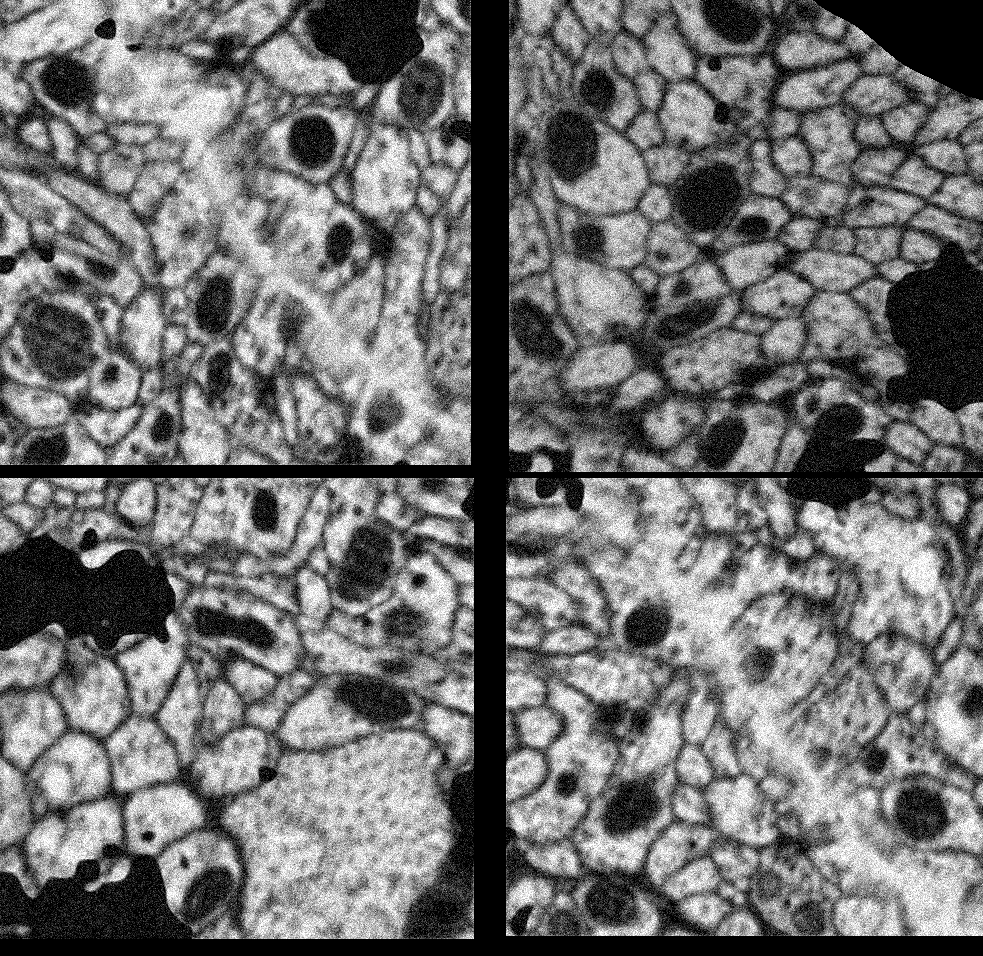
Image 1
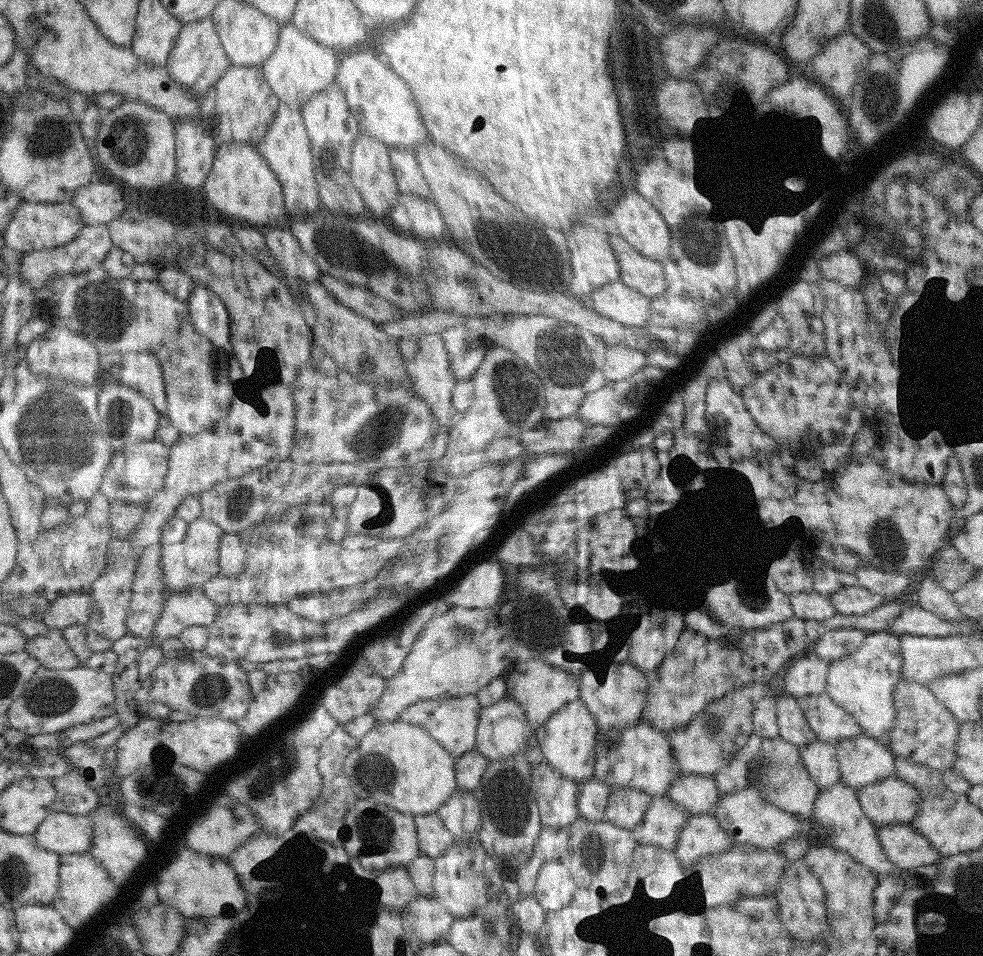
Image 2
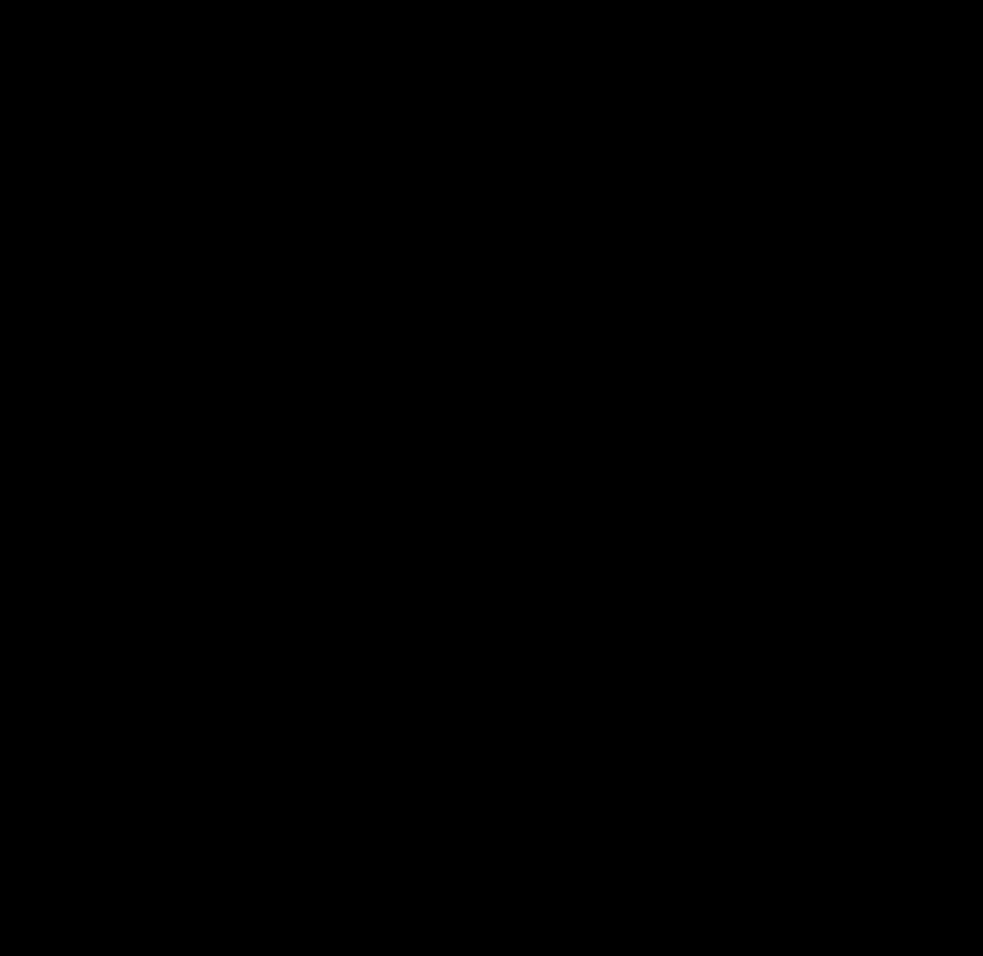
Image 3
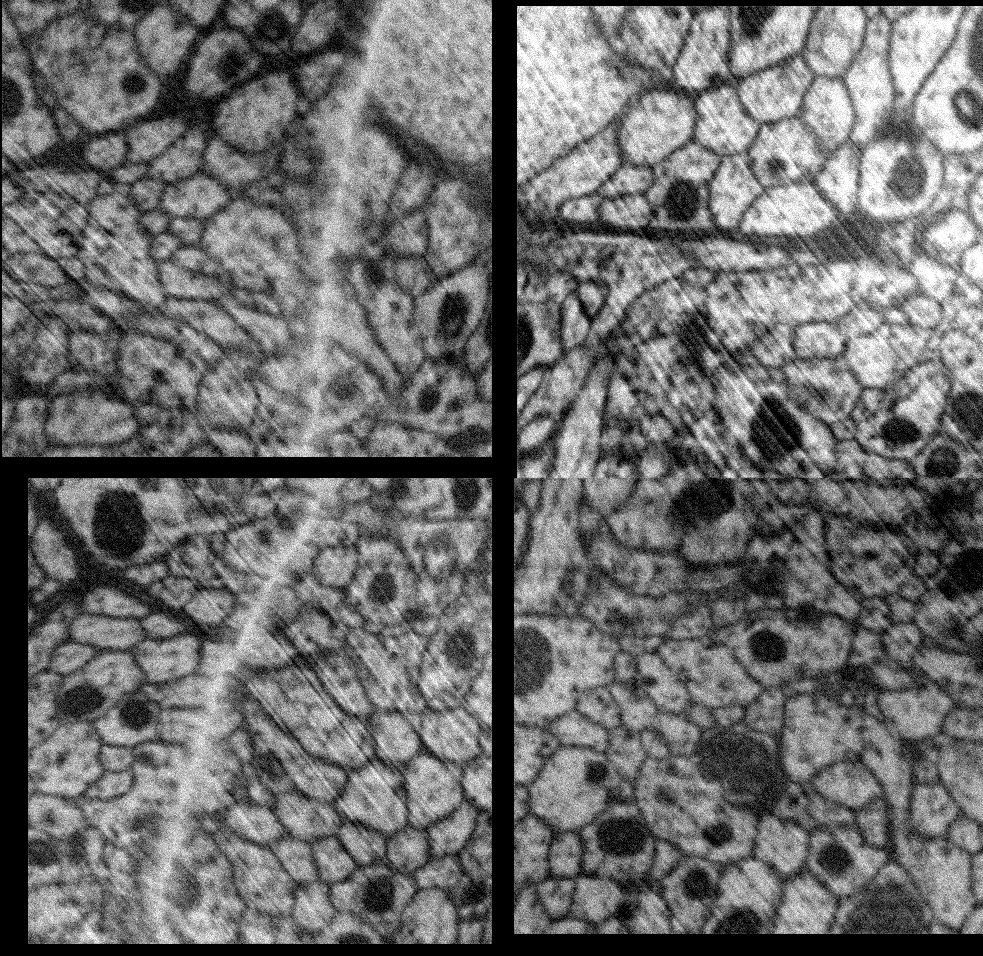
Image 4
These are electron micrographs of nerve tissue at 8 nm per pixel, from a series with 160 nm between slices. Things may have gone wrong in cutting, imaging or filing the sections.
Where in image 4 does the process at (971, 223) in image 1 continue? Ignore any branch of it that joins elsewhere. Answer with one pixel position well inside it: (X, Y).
(262, 886)

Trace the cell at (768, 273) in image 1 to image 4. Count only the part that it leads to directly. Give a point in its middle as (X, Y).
(433, 789)

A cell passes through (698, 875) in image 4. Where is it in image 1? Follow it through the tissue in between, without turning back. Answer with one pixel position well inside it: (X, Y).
(570, 34)

